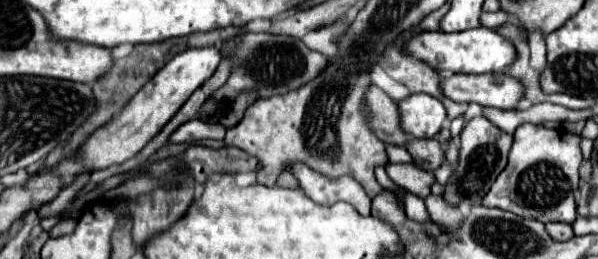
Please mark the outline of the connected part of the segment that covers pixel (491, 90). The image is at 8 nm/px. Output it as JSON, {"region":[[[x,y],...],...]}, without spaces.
{"region":[[[504,73],[446,75],[440,79],[440,89],[444,97],[456,103],[478,103],[498,109],[514,109],[524,95],[522,83]]]}

